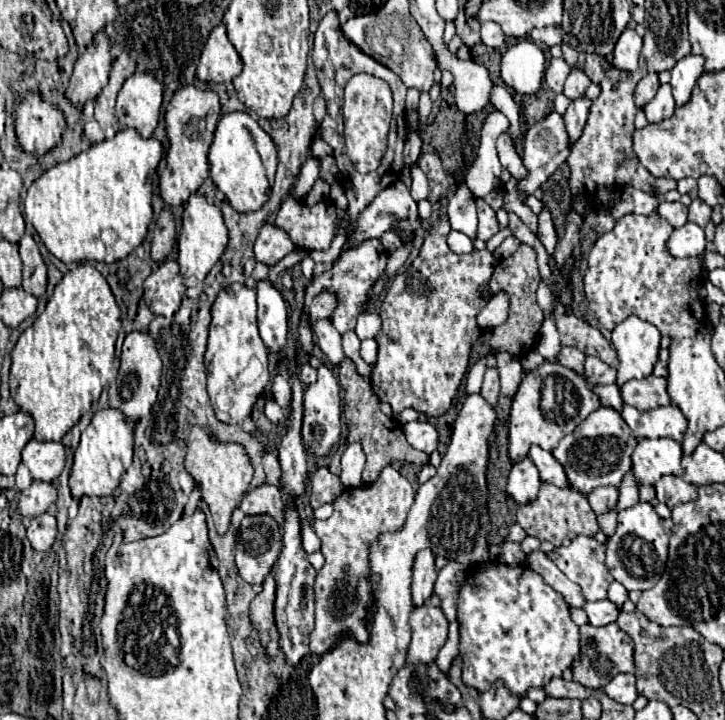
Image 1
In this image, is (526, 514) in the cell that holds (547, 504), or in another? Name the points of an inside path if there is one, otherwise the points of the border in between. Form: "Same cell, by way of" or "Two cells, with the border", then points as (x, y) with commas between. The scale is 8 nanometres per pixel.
Same cell, by way of (536, 510)

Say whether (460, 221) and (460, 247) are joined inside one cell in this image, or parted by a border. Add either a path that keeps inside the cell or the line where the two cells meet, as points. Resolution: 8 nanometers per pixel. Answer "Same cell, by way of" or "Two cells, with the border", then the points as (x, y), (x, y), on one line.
Two cells, with the border (452, 230), (464, 233), (465, 235), (467, 235), (467, 237), (469, 237), (469, 239), (471, 239), (471, 241), (473, 241)

